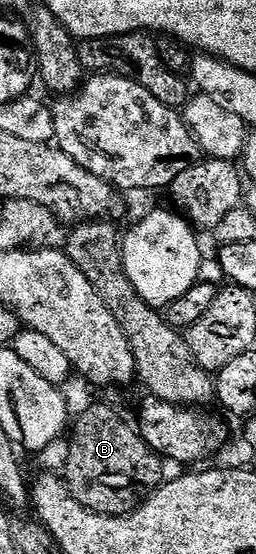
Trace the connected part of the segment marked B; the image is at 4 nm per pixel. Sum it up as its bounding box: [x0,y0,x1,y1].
[65,405,164,517]

